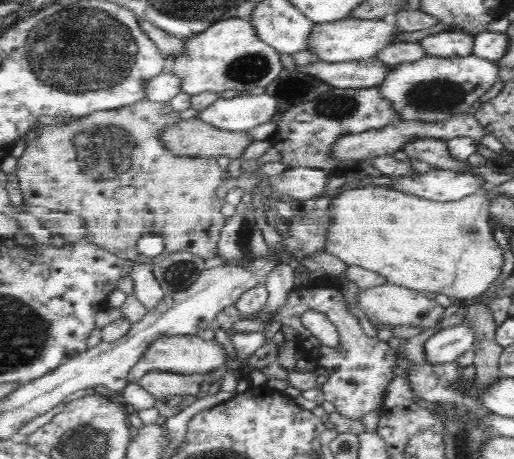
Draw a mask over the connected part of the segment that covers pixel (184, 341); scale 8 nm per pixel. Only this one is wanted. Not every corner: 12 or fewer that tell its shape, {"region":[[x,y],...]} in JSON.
{"region":[[198,334],[163,337],[129,371],[207,373],[229,362],[225,346]]}

